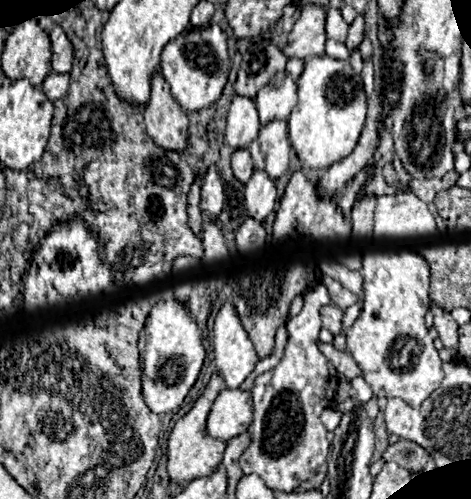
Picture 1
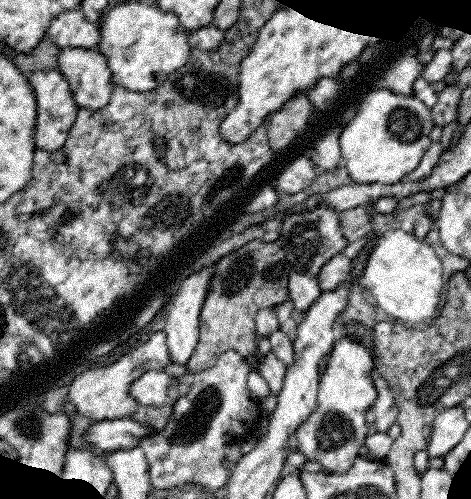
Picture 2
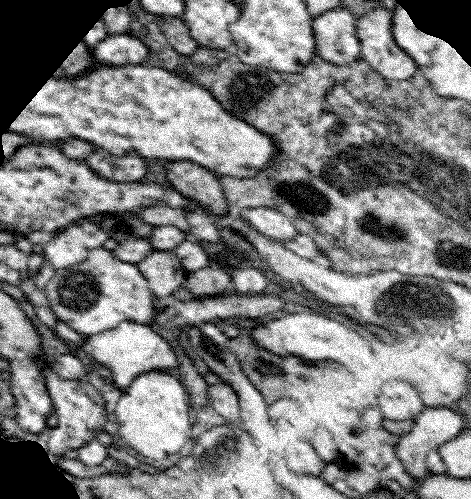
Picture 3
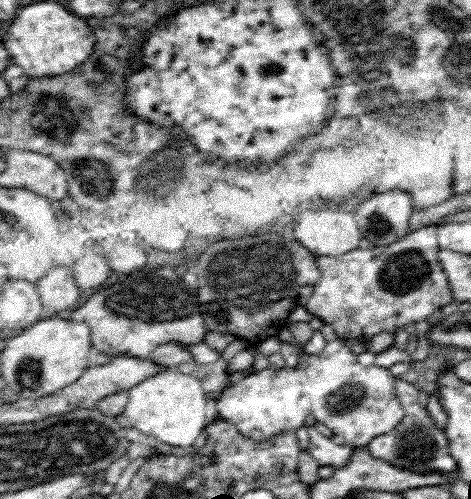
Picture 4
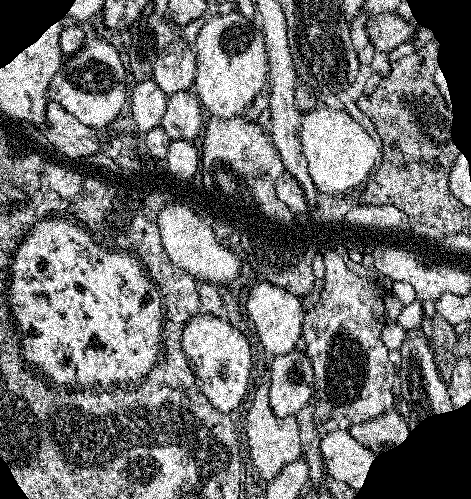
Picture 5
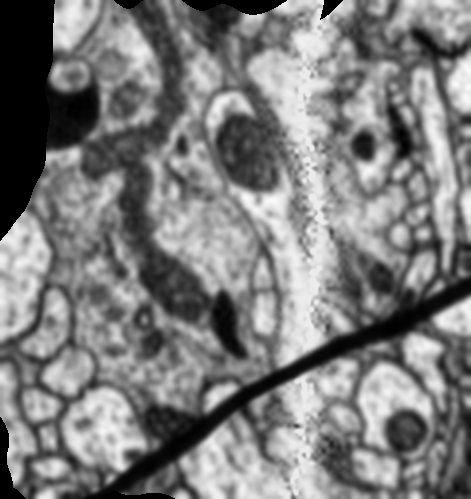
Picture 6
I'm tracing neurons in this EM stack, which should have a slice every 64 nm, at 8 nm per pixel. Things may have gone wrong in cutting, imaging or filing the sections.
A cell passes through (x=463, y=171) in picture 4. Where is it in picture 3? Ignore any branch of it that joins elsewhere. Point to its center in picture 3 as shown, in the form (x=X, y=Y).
(x=434, y=427)

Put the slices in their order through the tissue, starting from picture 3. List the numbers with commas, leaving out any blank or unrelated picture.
3, 6, 2, 1, 5, 4

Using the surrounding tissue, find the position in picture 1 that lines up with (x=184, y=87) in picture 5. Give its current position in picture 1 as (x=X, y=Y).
(x=281, y=112)

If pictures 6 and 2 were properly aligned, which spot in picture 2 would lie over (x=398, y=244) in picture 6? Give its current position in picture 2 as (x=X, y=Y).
(x=268, y=310)

